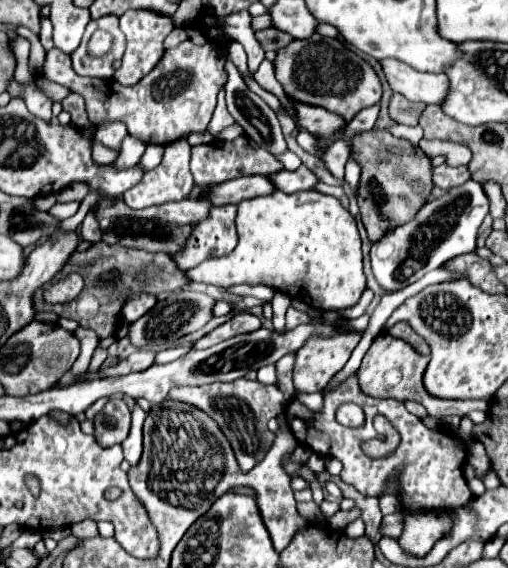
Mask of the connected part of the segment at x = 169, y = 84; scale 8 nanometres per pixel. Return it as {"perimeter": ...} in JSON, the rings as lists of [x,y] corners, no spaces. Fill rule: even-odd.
{"perimeter":[[[189,39],[163,53],[155,69],[145,75],[135,87],[123,87],[115,79],[81,77],[71,67],[71,57],[59,49],[51,49],[43,63],[43,75],[69,91],[83,95],[87,113],[93,125],[105,121],[123,121],[127,131],[143,143],[167,145],[185,133],[199,133],[207,129],[217,105],[217,93],[227,83],[225,55],[213,43],[193,45]]]}

